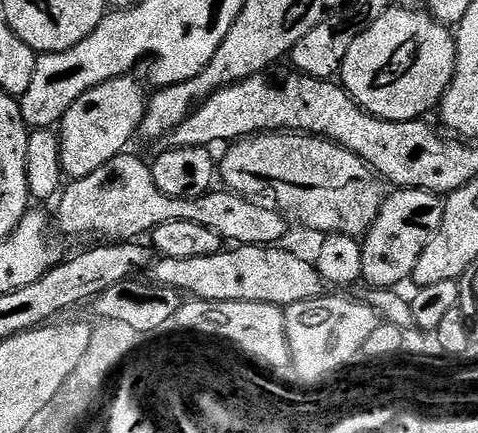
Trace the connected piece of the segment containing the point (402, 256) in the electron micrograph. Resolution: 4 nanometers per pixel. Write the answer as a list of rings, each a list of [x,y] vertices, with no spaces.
[[[400,188],[388,194],[381,213],[361,239],[362,282],[372,288],[398,288],[414,276],[417,261],[444,219],[444,200],[431,191]]]

